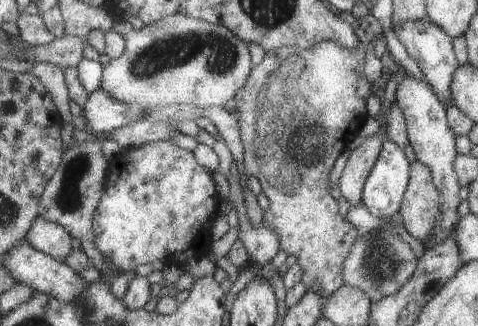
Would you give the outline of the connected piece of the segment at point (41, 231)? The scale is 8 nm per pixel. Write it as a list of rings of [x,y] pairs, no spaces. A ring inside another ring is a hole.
[[[39,217],[31,227],[27,240],[37,249],[64,261],[73,253],[73,234],[60,225]]]

